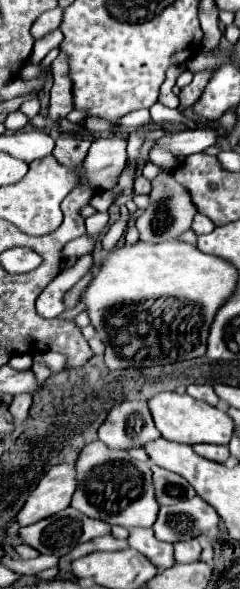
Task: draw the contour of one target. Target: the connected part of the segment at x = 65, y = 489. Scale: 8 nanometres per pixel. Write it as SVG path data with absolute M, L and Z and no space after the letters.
M76 464L52 466L16 516L18 524L28 526L68 508L72 494L76 492L76 484Z

